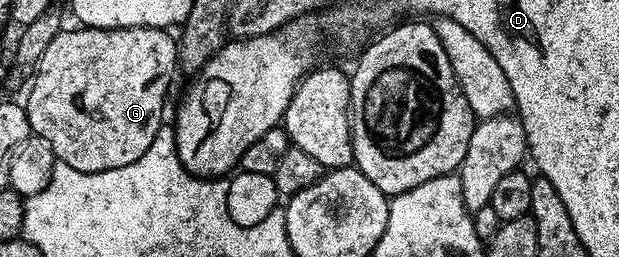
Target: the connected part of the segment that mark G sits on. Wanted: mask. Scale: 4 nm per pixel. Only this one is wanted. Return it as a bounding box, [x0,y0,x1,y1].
[23,26,178,172]

